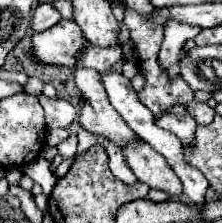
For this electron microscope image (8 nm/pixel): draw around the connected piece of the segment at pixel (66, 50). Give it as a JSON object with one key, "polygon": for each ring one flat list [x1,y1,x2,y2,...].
{"polygon":[[60,20,50,30,32,36,34,56,44,64,62,64,76,68,78,56,86,50,86,38,74,20]]}

